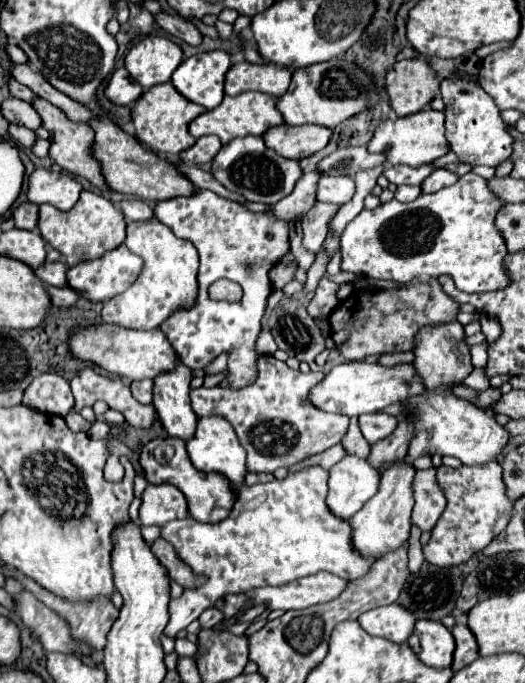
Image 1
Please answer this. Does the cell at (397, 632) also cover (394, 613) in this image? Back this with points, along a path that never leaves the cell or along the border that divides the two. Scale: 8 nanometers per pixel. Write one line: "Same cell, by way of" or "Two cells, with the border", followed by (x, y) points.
Same cell, by way of (401, 625)

